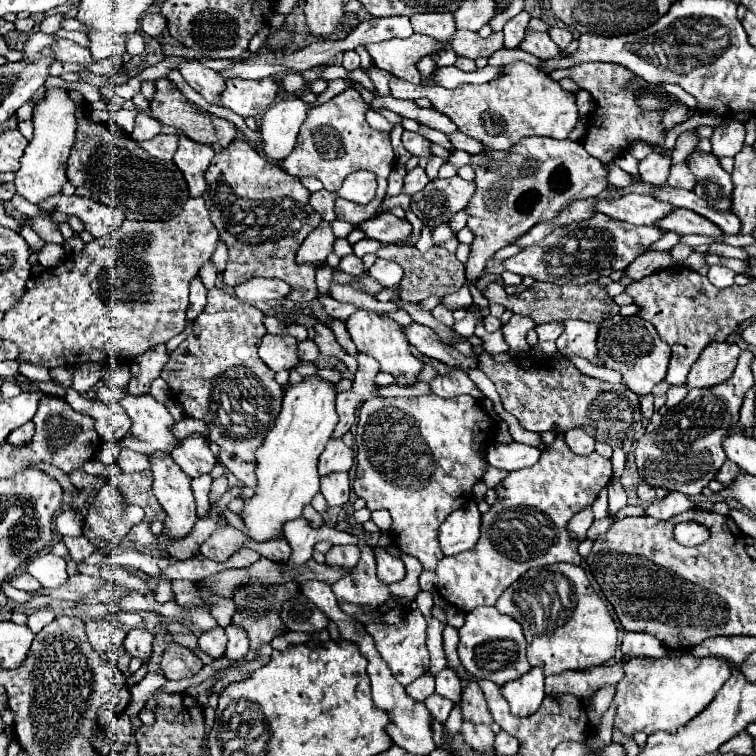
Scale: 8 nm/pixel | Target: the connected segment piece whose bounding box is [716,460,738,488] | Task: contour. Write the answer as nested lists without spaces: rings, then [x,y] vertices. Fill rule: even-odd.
[[[726,460],[726,464],[720,468],[720,472],[718,472],[718,476],[716,476],[716,480],[718,482],[722,482],[724,484],[724,488],[728,488],[728,484],[734,480],[734,476],[738,474],[738,470],[736,470],[738,466],[736,464],[732,464],[730,460]]]

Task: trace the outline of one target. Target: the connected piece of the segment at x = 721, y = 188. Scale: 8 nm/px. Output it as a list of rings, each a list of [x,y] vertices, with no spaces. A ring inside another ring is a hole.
[[[696,148],[692,154],[688,154],[686,164],[696,176],[694,192],[710,206],[728,212],[732,204],[732,180],[730,174],[720,166],[718,158]]]

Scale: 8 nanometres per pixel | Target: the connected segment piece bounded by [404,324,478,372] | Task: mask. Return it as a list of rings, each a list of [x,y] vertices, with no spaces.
[[[410,324],[408,328],[404,328],[404,334],[406,334],[408,342],[410,342],[412,346],[416,346],[416,350],[418,350],[422,356],[440,360],[440,362],[444,362],[446,366],[458,368],[458,370],[464,370],[464,372],[478,366],[474,356],[464,356],[464,354],[460,354],[458,350],[446,346],[446,344],[438,338],[438,334],[436,334],[432,328],[428,328],[428,326]]]

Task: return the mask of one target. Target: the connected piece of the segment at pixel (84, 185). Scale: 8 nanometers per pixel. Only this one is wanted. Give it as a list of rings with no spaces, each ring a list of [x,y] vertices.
[[[74,92],[72,98],[78,102],[78,130],[66,176],[76,186],[76,194],[120,208],[126,214],[126,220],[168,220],[176,216],[182,210],[184,200],[188,200],[188,186],[174,162],[156,160],[130,136],[118,136],[110,132],[106,124],[94,124],[88,118],[84,98],[78,92]]]

